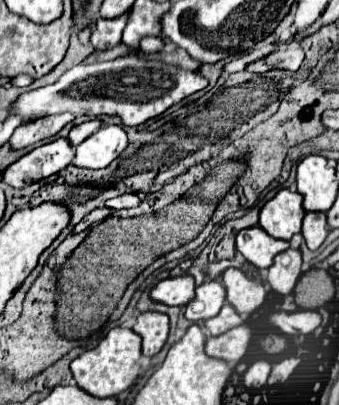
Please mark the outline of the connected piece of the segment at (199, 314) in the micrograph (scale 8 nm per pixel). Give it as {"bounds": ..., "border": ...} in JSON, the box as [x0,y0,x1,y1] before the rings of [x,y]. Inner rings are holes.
{"bounds":[185,281,225,321],"border":[[[205,281],[203,285],[197,287],[195,297],[187,303],[185,317],[191,321],[207,321],[207,319],[215,317],[223,305],[225,305],[223,283],[221,281]]]}

